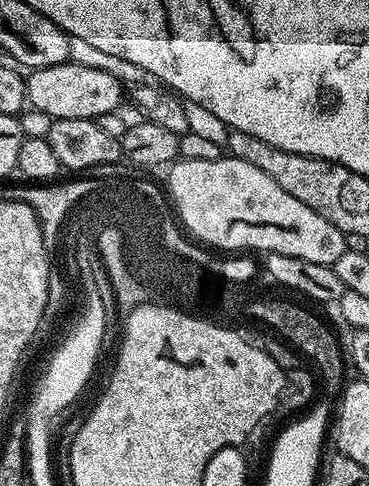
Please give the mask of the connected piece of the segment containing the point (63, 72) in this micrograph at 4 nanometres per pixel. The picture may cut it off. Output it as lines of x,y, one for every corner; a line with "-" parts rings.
71,60
56,67
40,67
29,70
25,74
25,79
27,106
36,111
44,111
44,115
48,115
55,121
60,119
88,119
93,121
100,115
115,112
119,108
118,104
124,101
124,86
121,81
116,79
116,75
108,75
108,71
96,71
96,67
80,67

